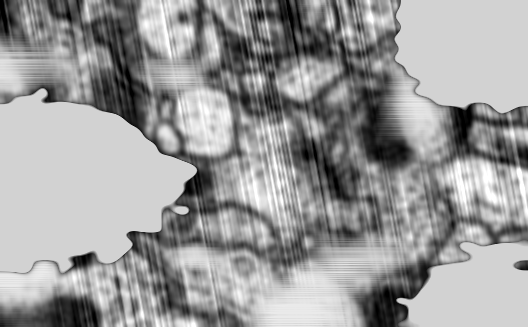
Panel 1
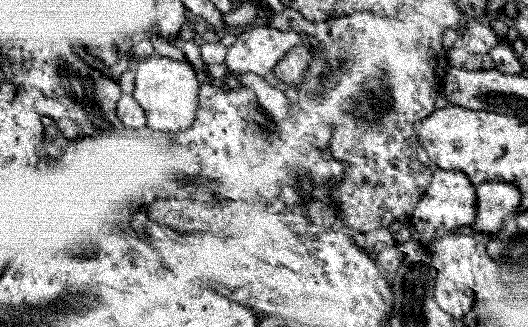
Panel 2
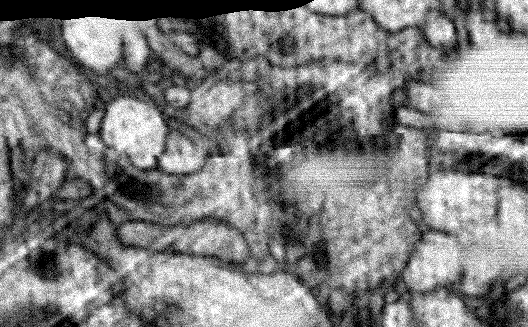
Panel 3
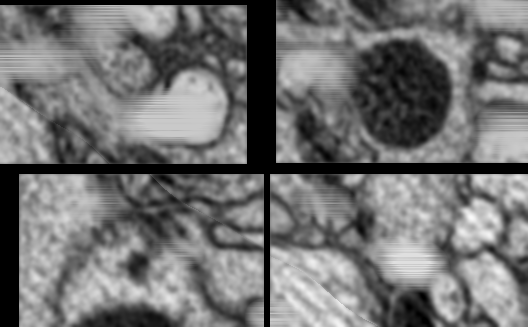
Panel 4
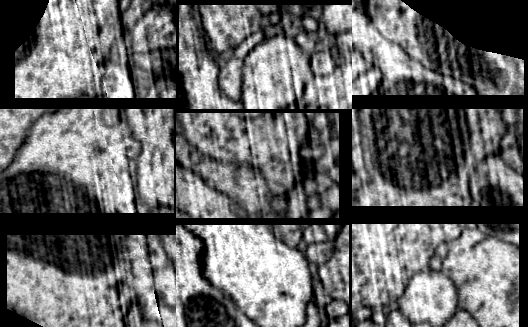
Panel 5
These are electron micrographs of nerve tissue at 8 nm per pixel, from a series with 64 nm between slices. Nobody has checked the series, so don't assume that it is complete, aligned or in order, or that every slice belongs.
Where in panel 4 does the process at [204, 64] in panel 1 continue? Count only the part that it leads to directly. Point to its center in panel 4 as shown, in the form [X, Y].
[193, 10]

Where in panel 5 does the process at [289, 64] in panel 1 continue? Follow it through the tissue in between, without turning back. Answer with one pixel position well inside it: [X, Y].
[339, 93]

